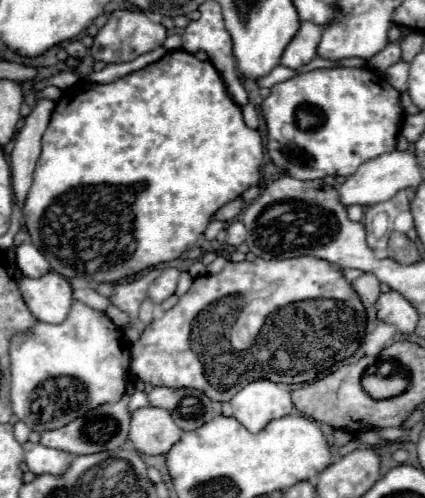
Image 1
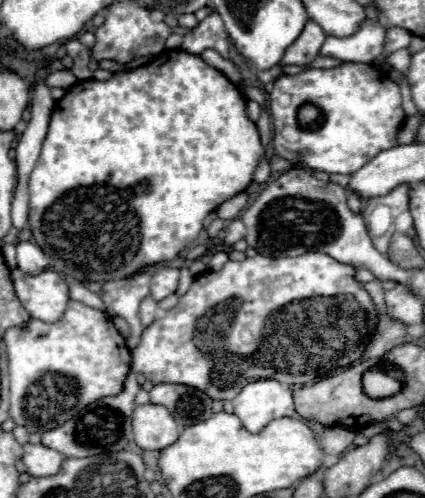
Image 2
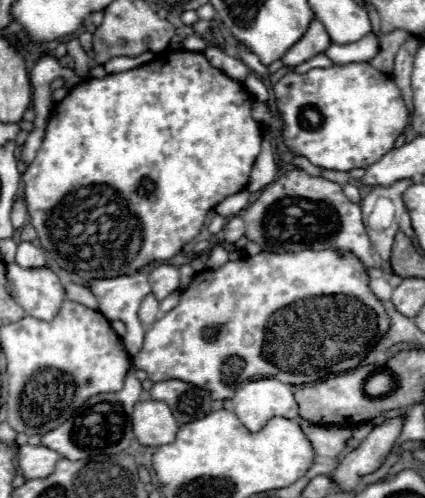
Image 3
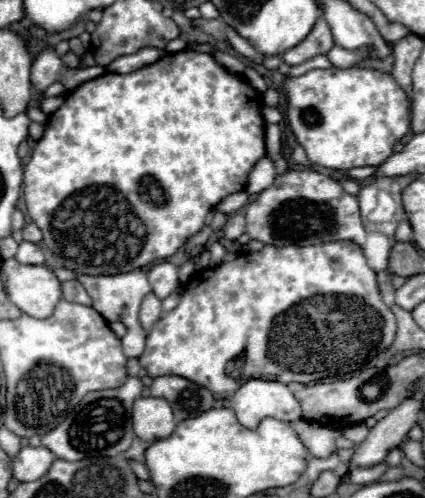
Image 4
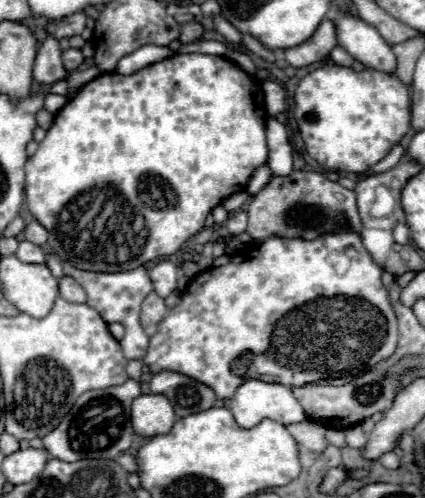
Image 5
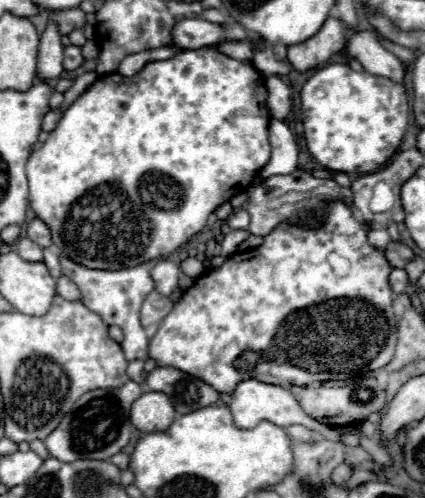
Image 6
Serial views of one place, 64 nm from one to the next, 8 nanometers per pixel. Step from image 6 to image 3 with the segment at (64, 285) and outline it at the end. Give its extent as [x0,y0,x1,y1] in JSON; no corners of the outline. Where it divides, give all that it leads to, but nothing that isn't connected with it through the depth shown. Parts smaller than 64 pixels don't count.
[66,284,96,308]

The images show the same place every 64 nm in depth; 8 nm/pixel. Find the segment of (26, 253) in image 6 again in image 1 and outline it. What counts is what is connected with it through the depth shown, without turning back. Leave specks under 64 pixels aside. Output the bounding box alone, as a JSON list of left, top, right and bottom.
[16,242,50,278]

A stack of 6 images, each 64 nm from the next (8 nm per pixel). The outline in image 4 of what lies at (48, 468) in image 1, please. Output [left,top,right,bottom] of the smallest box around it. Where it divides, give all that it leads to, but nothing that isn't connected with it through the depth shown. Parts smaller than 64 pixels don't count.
[10,446,56,482]

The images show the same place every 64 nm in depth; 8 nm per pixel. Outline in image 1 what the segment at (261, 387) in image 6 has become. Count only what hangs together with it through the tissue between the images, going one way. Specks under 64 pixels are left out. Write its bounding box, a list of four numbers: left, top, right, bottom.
[232,380,294,432]

